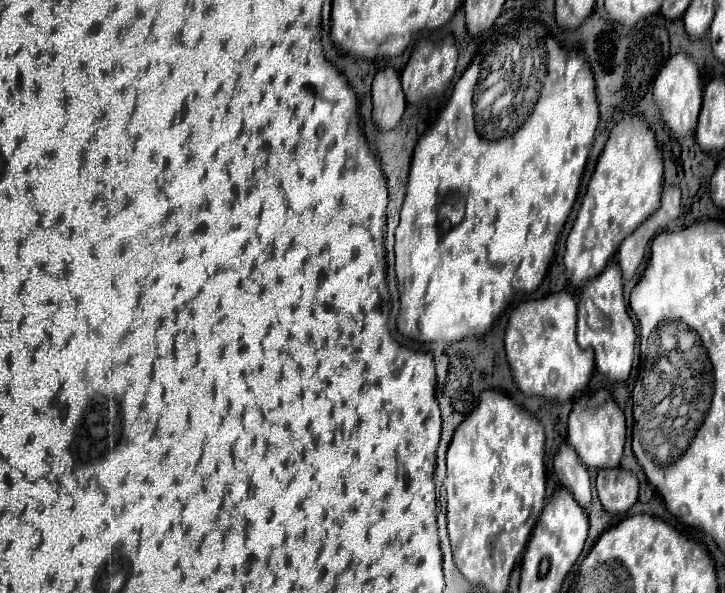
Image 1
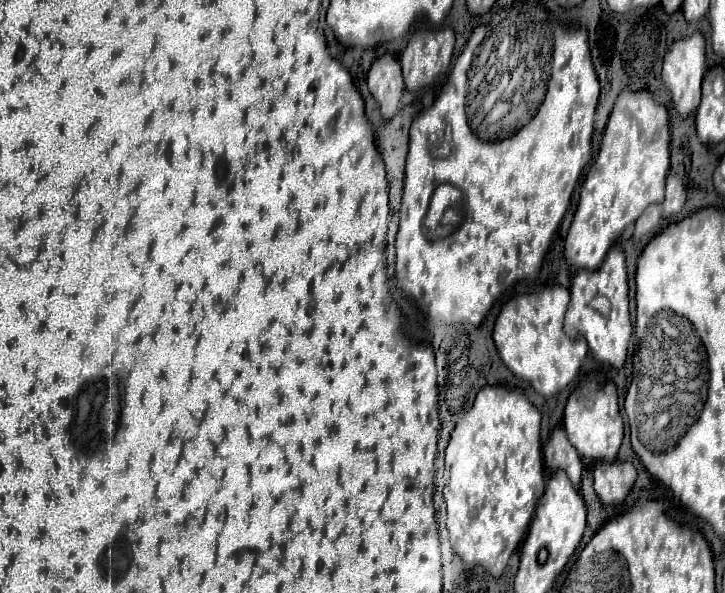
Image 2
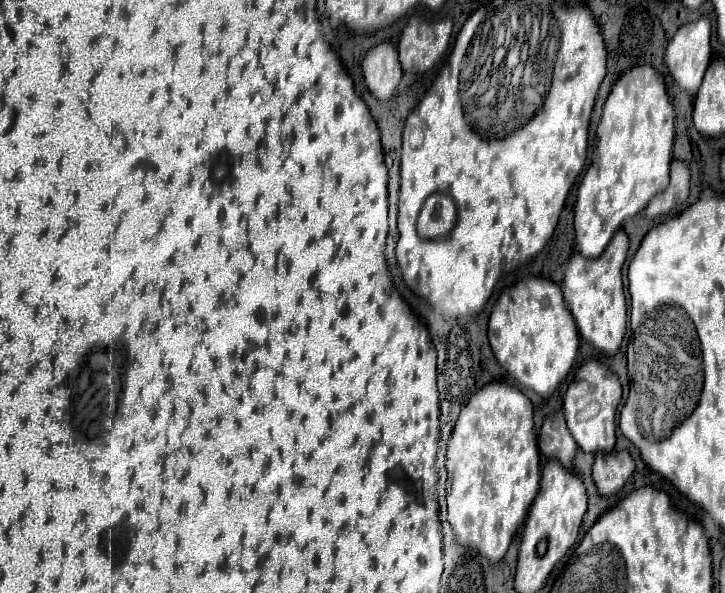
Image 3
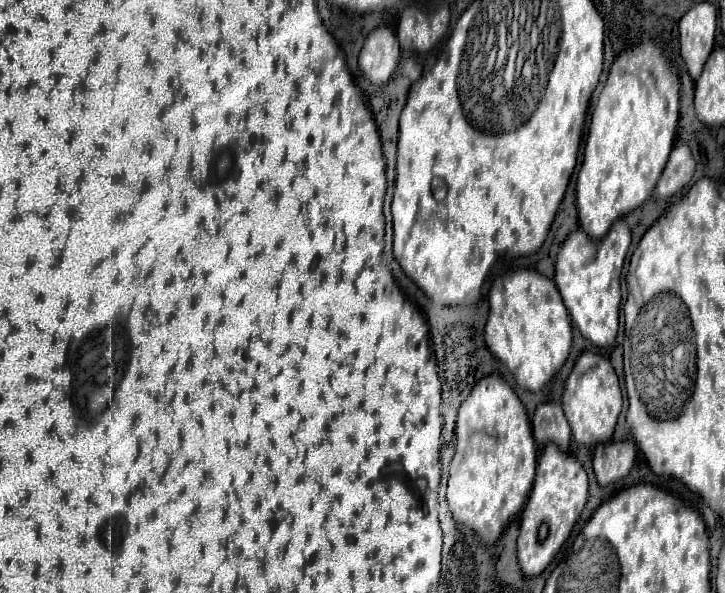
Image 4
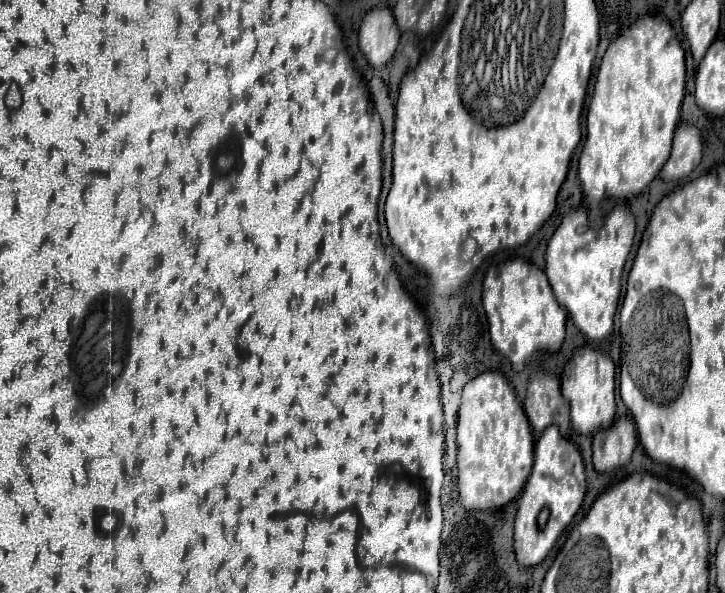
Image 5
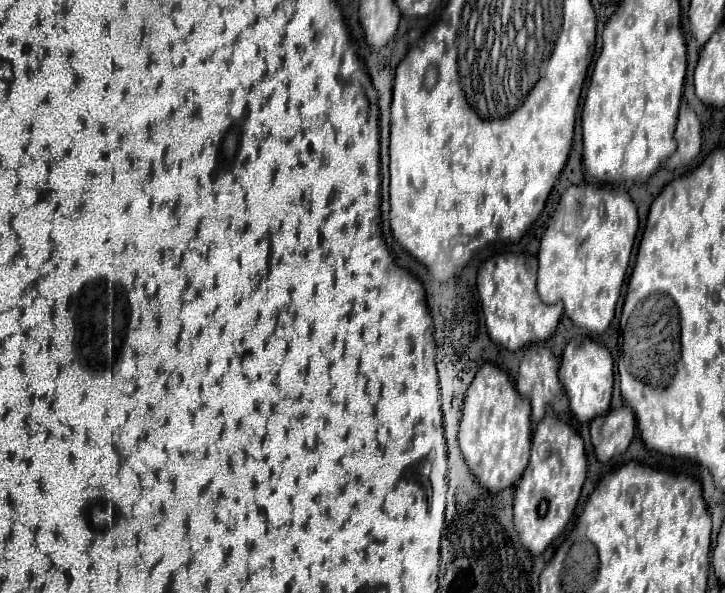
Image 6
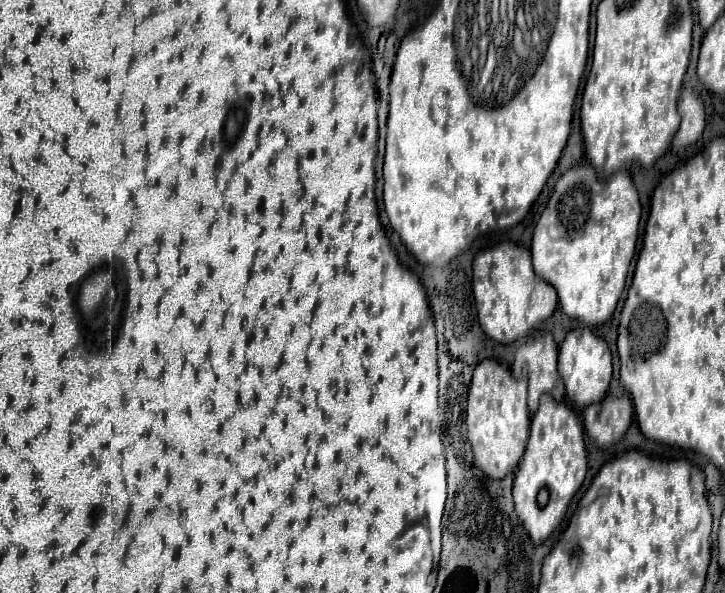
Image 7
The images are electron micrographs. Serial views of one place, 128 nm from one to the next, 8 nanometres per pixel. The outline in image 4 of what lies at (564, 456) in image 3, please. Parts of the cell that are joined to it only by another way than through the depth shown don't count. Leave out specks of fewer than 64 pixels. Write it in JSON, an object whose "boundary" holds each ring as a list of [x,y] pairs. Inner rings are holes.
{"boundary":[[[544,402],[536,406],[532,416],[532,432],[538,444],[554,442],[562,452],[570,446],[570,426],[560,402]]]}

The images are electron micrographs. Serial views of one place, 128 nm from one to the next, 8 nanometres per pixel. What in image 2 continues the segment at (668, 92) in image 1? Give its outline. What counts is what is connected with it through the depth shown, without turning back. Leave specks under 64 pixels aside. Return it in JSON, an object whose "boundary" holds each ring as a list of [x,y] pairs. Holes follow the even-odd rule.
{"boundary":[[[694,32],[692,36],[674,42],[672,48],[668,50],[668,56],[664,56],[662,80],[682,118],[694,112],[700,104],[700,84],[702,84],[704,72],[706,72],[706,40],[702,32]]]}

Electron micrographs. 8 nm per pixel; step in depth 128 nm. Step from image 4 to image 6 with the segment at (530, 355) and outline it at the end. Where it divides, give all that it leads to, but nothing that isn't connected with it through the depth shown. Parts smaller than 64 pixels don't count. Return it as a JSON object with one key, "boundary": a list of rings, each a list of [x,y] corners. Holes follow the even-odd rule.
{"boundary":[[[504,252],[488,258],[478,268],[478,294],[482,302],[482,312],[486,318],[486,328],[492,342],[514,352],[534,342],[544,342],[556,330],[562,314],[562,304],[544,304],[536,292],[536,270],[538,262],[534,256]]]}

